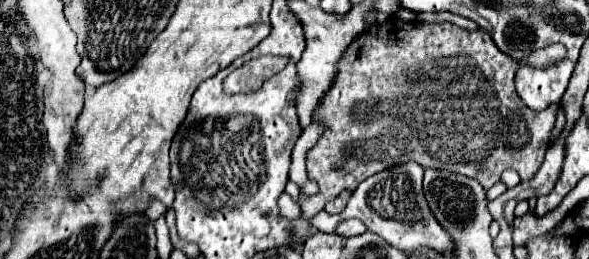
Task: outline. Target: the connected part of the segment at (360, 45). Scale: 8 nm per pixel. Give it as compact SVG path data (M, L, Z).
M390 16L386 22L374 24L368 34L358 34L348 44L348 48L344 50L344 54L340 56L340 60L336 64L336 78L334 78L332 88L328 88L324 92L324 96L320 98L318 106L312 112L312 122L324 126L324 134L320 136L316 146L306 154L306 172L308 172L308 178L318 184L318 194L298 198L298 206L302 210L302 216L298 220L292 220L292 240L298 243L307 240L312 235L310 220L320 210L324 210L326 202L334 200L334 196L338 196L342 190L354 190L368 176L378 174L378 172L392 168L396 164L410 162L410 160L418 162L422 168L436 168L436 170L446 170L446 172L470 176L470 178L478 180L482 184L482 188L494 186L506 168L514 168L522 180L530 180L538 172L538 168L542 166L542 160L544 160L546 148L548 148L548 140L550 140L550 134L552 134L552 128L556 122L558 108L556 108L556 104L550 104L546 110L536 112L536 110L524 106L520 96L516 96L516 86L514 86L514 78L516 78L518 70L520 70L520 60L512 60L508 54L498 50L492 36L488 36L488 32L484 32L480 28L476 32L468 32L464 28L458 28L456 24L450 24L450 22L426 24L426 22L406 22L406 20L400 20L396 16Z

